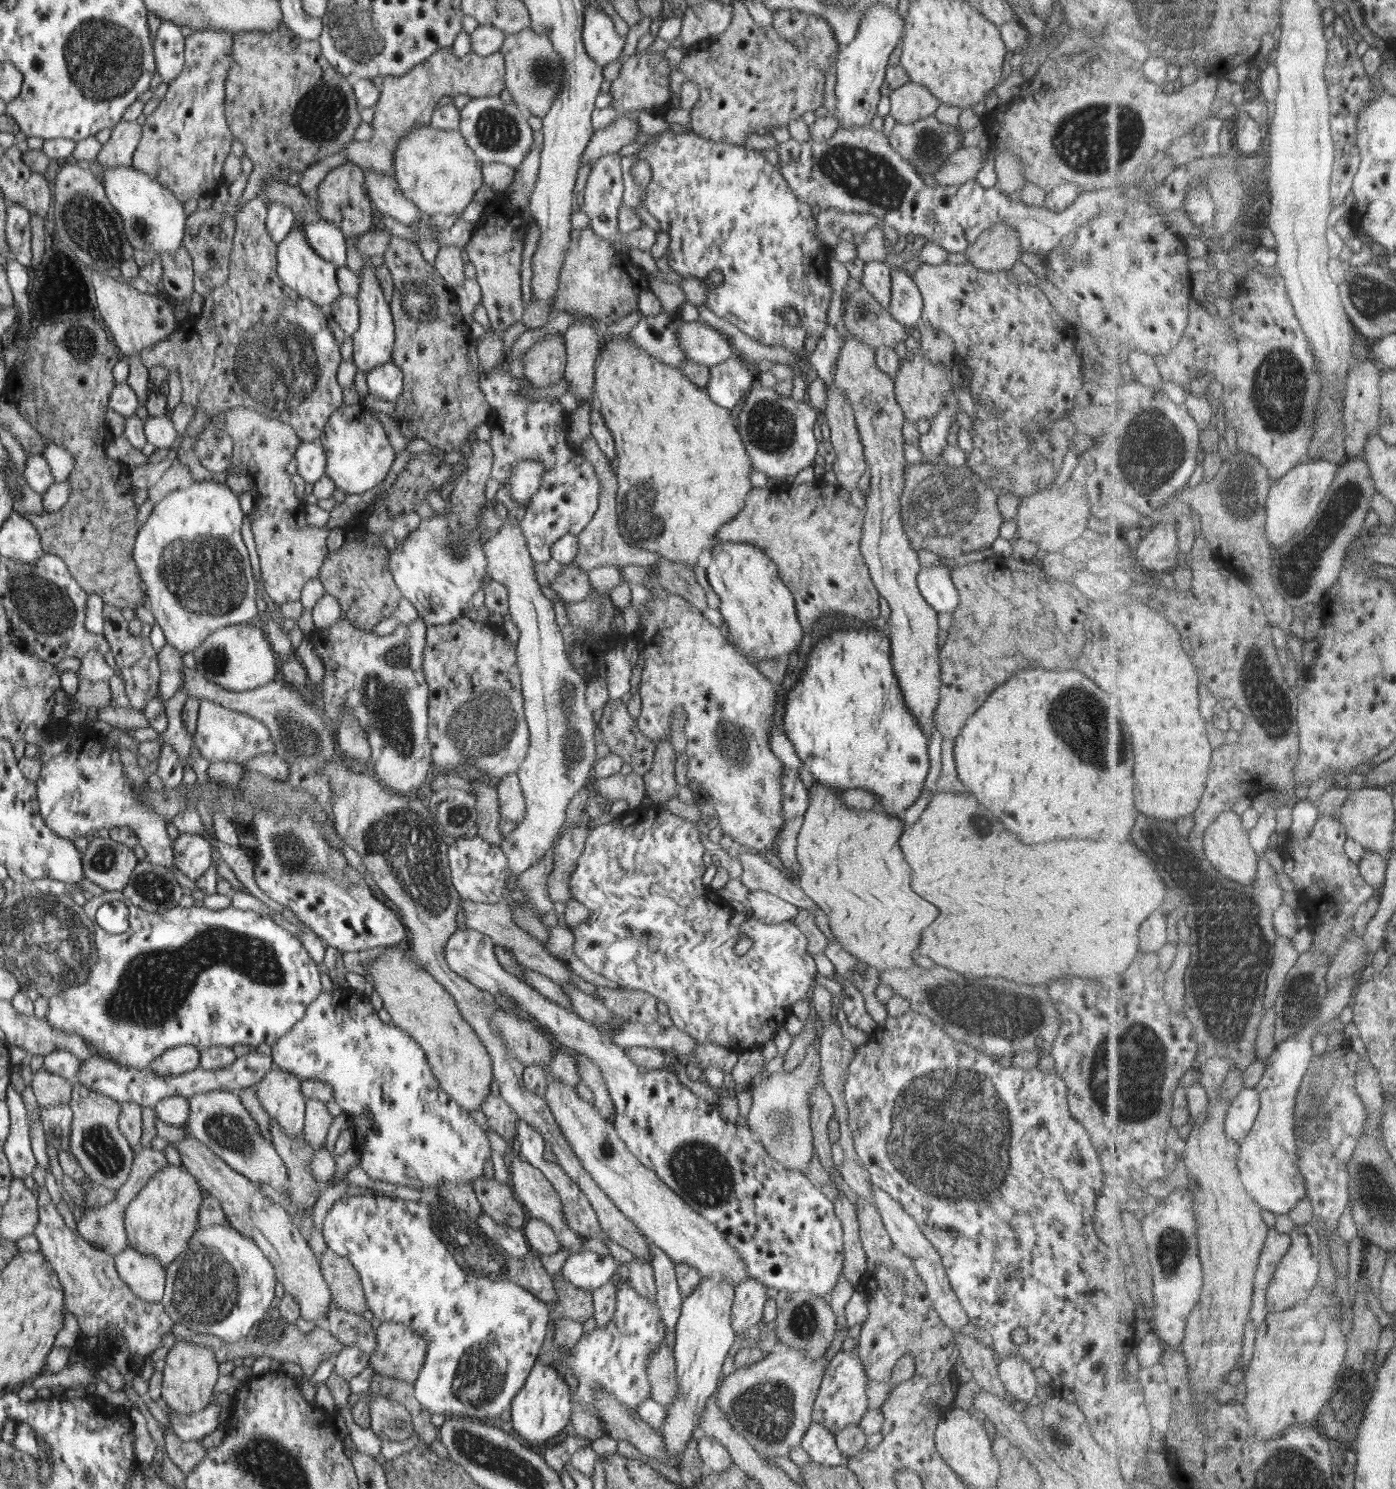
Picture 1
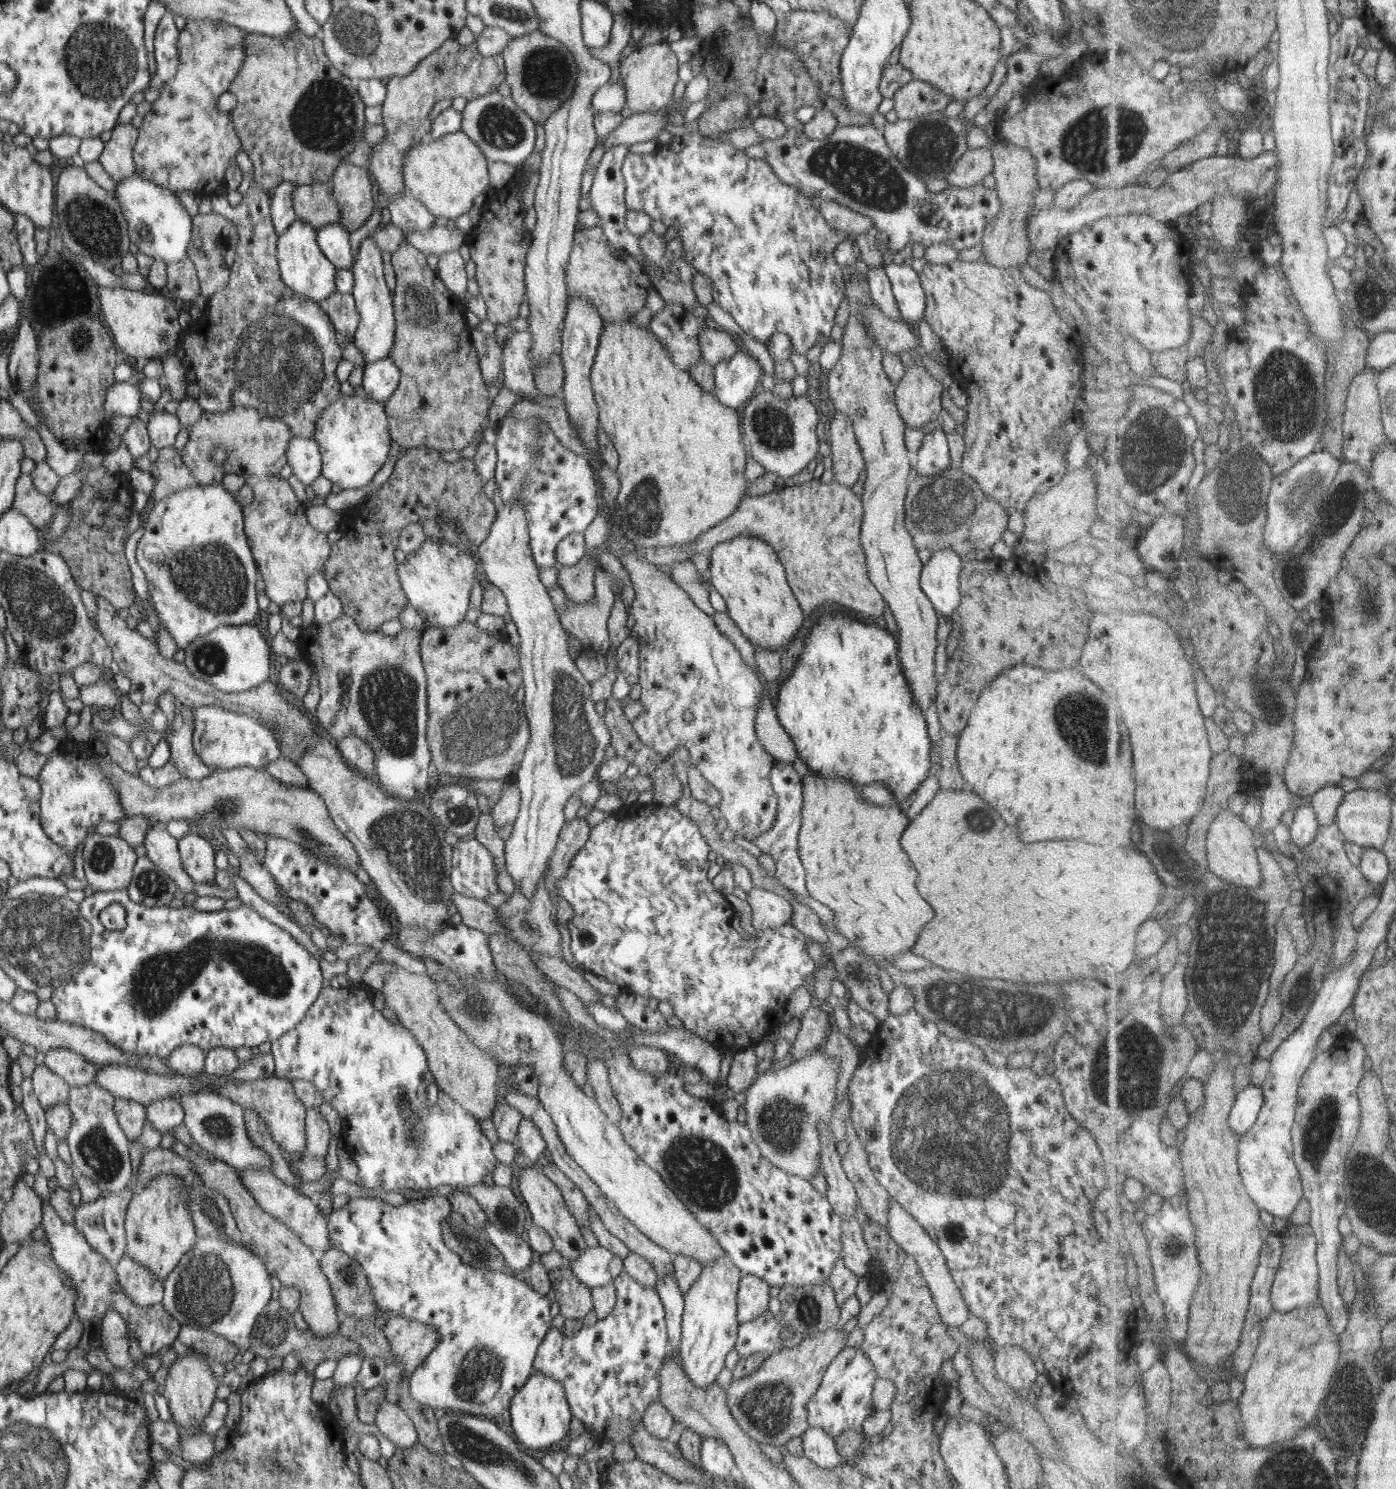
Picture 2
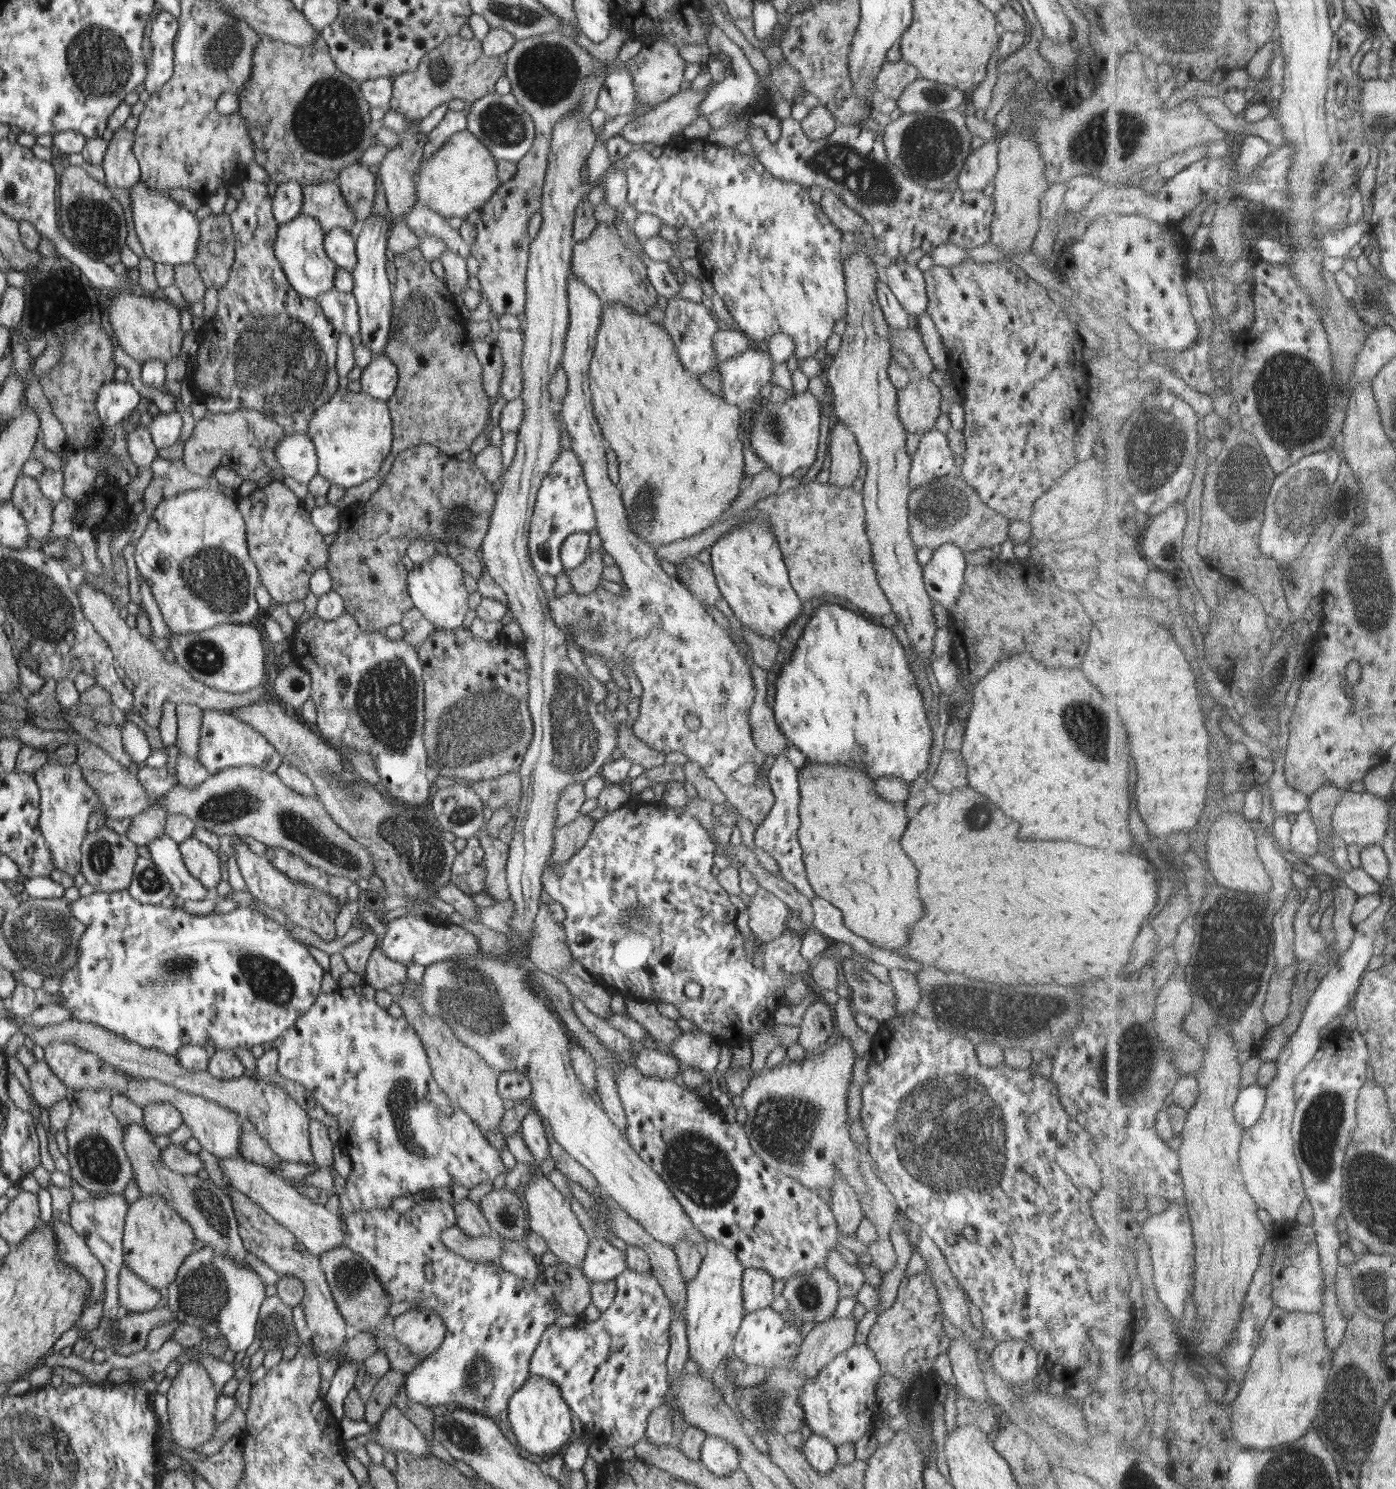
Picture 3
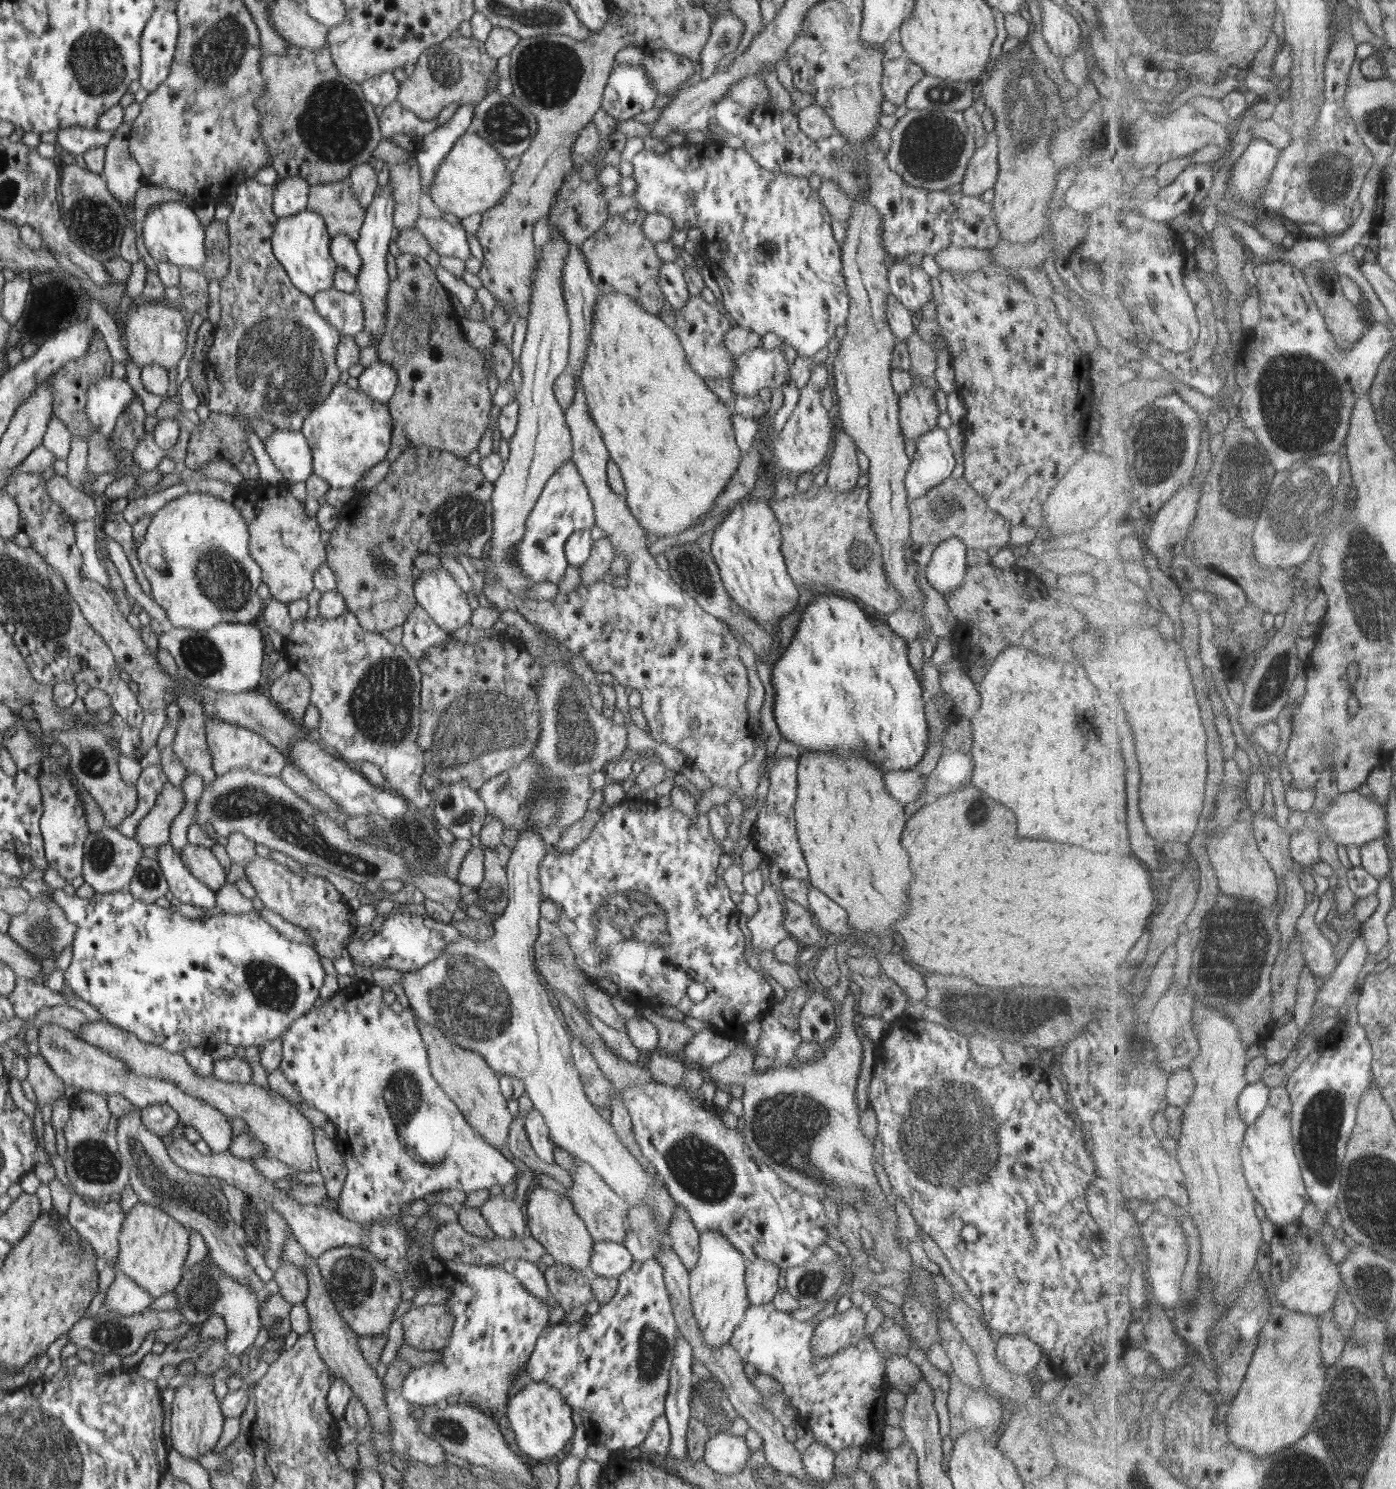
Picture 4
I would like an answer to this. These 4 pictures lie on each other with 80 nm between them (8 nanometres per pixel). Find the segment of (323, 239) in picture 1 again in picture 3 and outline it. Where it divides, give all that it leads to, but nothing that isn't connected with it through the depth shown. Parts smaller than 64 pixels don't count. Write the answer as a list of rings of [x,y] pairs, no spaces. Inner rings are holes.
[[[333,228],[330,232],[325,233],[324,248],[334,264],[352,273],[357,265],[355,234],[343,228]]]

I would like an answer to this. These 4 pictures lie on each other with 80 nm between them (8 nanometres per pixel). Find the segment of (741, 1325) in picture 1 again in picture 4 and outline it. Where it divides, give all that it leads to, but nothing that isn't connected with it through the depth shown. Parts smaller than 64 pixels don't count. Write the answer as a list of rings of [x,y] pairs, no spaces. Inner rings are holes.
[[[766,1259],[746,1262],[745,1283],[750,1305],[770,1303],[778,1288],[778,1278],[784,1272],[777,1264]]]

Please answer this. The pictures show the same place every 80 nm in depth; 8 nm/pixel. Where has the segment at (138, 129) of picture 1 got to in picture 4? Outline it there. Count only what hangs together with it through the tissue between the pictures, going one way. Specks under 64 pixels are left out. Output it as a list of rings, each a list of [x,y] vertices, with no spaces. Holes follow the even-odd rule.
[[[128,135],[113,136],[106,146],[102,175],[125,209],[134,205],[136,191],[144,184],[144,173],[139,161],[130,155]]]

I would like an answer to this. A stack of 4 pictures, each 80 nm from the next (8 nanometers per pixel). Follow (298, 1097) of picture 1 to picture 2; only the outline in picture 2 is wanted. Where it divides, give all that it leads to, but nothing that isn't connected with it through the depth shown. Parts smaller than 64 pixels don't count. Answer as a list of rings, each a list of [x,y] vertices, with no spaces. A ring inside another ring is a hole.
[[[269,1074],[266,1078],[250,1081],[243,1086],[238,1081],[228,1081],[222,1083],[220,1088],[213,1088],[212,1091],[203,1091],[207,1093],[215,1093],[222,1097],[228,1097],[234,1102],[239,1102],[240,1106],[252,1107],[259,1114],[261,1120],[266,1123],[272,1140],[281,1148],[281,1152],[287,1154],[303,1154],[307,1156],[306,1148],[306,1129],[305,1118],[306,1108],[304,1104],[294,1093],[291,1079],[278,1077]]]

